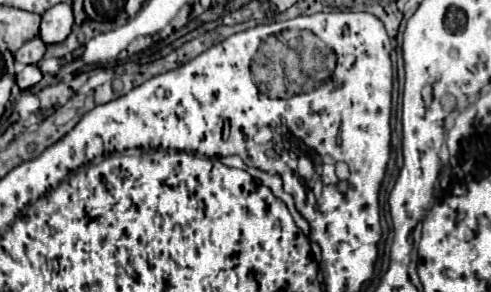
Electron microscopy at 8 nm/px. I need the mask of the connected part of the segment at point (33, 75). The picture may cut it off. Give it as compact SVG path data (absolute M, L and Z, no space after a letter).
M26 66L18 76L16 76L16 84L20 86L20 90L28 90L34 84L38 84L42 80L42 72L38 70L38 66Z

